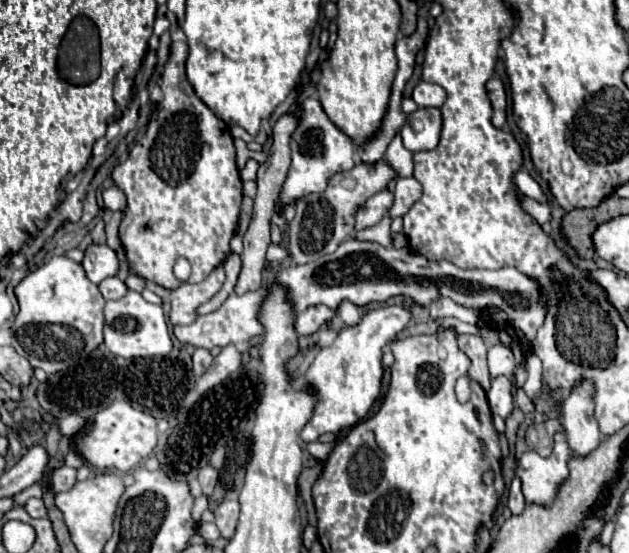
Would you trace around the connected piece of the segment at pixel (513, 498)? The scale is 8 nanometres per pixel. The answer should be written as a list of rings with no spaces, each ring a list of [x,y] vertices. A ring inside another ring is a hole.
[[[513,478],[513,482],[511,482],[507,506],[509,506],[509,510],[511,510],[513,514],[521,514],[521,512],[525,510],[525,498],[523,498],[523,492],[521,492],[521,482],[519,482],[519,478]]]

